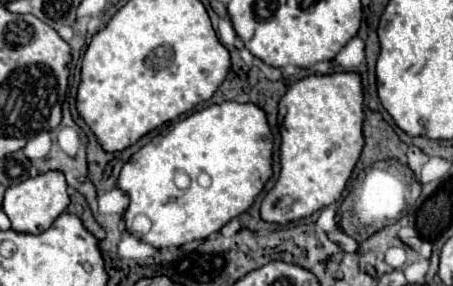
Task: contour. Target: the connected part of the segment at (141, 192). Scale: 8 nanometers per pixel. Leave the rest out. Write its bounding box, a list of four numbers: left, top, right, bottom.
[118,101,274,249]

